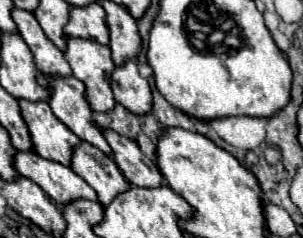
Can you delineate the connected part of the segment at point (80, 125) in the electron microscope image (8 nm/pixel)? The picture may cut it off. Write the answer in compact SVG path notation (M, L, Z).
M52 75L40 77L42 85L48 81L54 87L54 93L48 101L54 115L82 141L92 143L94 147L104 151L104 155L112 157L108 141L92 121L92 107L88 107L88 99L84 95L84 83L80 83L76 77L64 77L64 79Z

